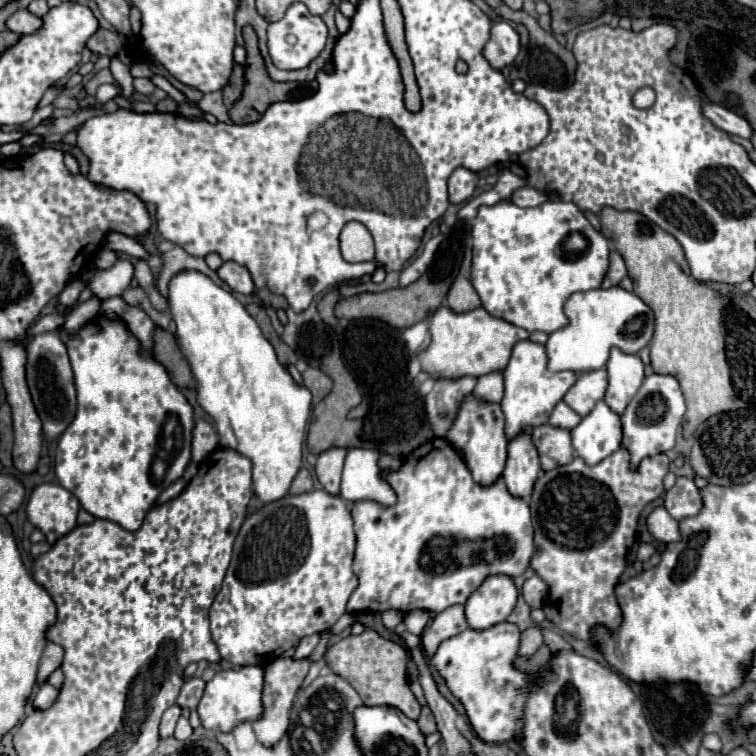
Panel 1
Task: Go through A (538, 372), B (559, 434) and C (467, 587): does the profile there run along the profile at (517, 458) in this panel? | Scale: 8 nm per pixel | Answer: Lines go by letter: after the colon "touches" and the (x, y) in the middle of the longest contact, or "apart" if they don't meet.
A: touches (519, 434)
B: touches (536, 449)
C: touches (510, 492)

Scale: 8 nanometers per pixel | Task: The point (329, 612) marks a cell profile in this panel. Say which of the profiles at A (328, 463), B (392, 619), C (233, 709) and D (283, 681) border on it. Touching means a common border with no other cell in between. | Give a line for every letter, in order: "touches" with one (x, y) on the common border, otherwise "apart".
A: touches (328, 492)
B: apart
C: touches (252, 664)
D: touches (275, 659)

